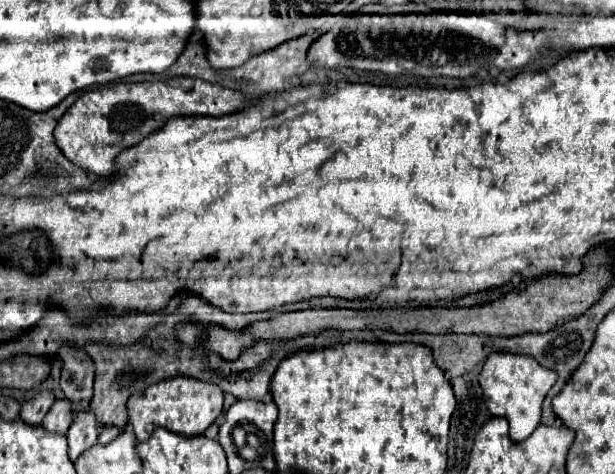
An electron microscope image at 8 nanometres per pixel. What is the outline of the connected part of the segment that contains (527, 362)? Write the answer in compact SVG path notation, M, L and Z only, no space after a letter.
M491 353L479 373L485 407L493 417L503 417L509 423L509 437L515 443L525 441L541 423L541 405L555 383L555 373L535 365L531 357L507 357L507 353Z

